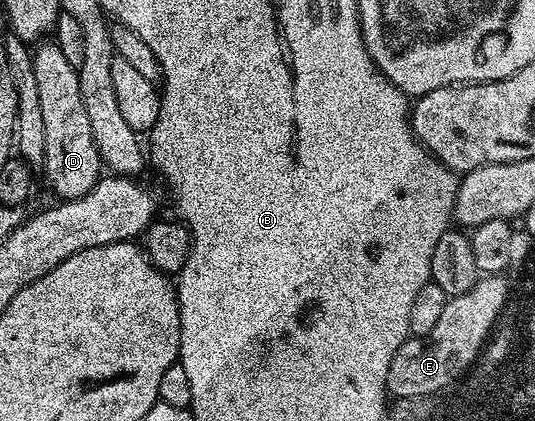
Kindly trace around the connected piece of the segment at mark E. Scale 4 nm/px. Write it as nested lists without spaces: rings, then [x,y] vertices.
[[[489,275],[476,281],[465,293],[450,296],[433,330],[409,337],[397,353],[393,353],[387,374],[388,396],[395,399],[425,398],[446,392],[454,379],[461,378],[466,371],[468,374],[475,367],[480,351],[506,305],[508,294],[509,283],[507,285],[499,275]]]

